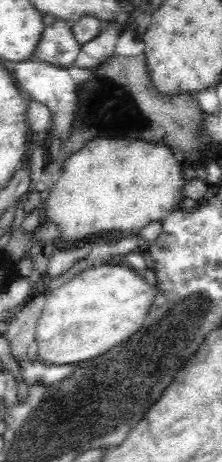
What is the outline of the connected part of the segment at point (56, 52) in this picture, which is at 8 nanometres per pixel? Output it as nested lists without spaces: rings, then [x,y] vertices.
[[[56,19],[51,26],[45,26],[33,53],[34,60],[69,69],[78,59],[81,47],[76,44],[71,30],[64,27],[64,22]]]

